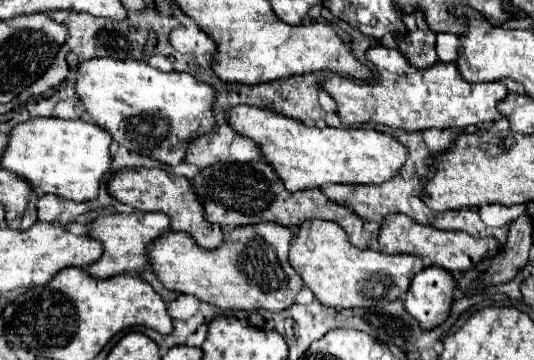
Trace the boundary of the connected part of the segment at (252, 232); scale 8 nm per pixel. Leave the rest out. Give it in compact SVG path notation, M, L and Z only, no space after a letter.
M257 223L225 231L225 239L217 249L201 249L187 233L167 231L149 243L149 265L165 289L193 295L219 309L283 311L293 305L295 295L303 287L301 277L287 261L291 237L293 233L287 227Z

